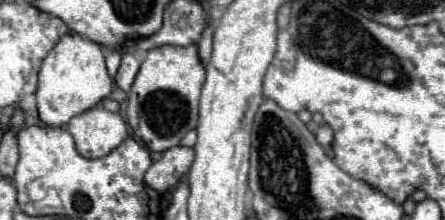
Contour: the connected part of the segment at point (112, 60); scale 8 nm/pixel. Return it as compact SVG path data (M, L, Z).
M109 51L107 57L105 57L105 61L107 61L107 71L109 71L109 75L115 77L117 69L119 69L119 63L121 63L121 51Z

